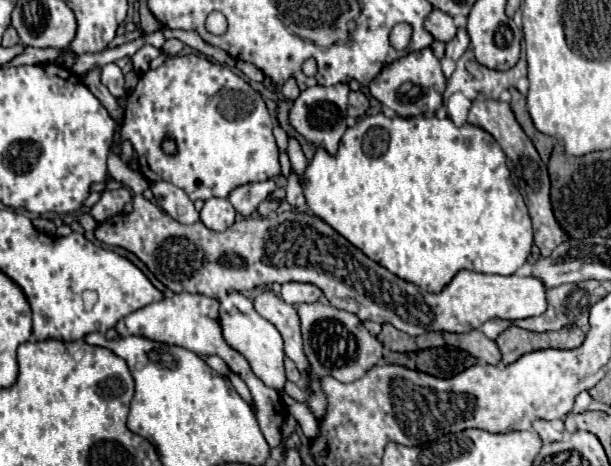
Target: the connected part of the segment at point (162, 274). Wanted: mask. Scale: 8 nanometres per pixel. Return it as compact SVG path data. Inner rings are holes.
M112 151L107 159L108 174L115 180L123 183L133 192L133 211L130 214L116 214L94 230L96 240L108 246L120 246L132 254L136 254L148 268L150 272L172 292L196 292L204 294L210 298L222 298L230 290L250 290L254 286L264 286L264 284L284 284L284 282L310 282L316 284L324 296L330 300L332 306L344 308L352 314L356 314L360 320L372 320L378 324L392 324L394 328L418 336L430 330L444 330L444 332L470 332L480 328L484 322L492 318L502 318L502 320L524 320L530 316L542 316L548 308L546 300L546 288L542 280L536 280L536 276L531 275L532 267L537 262L530 255L525 264L510 276L498 276L498 274L480 274L480 272L470 272L470 270L460 270L454 280L438 294L430 294L420 290L416 284L406 282L398 278L396 274L388 272L380 264L372 262L366 254L362 254L356 246L352 246L344 236L340 236L334 228L330 228L326 222L322 222L314 214L304 214L300 210L294 212L282 212L274 218L240 218L236 220L230 228L224 232L212 232L206 228L202 222L196 222L192 226L184 226L178 220L170 218L160 206L154 202L146 200L143 196L142 187L149 187L150 183L139 171L133 171L120 156ZM274 232L274 258L268 256L268 240L272 238Z

